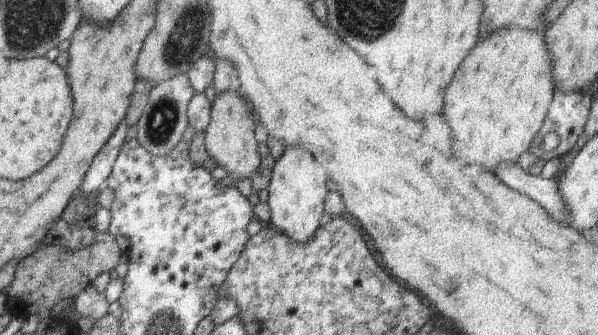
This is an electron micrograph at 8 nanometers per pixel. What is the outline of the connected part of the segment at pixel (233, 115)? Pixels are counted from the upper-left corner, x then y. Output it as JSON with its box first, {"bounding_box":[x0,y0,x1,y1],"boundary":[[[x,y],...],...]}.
{"bounding_box":[205,92,261,180],"boundary":[[[234,92],[217,93],[211,103],[211,118],[205,129],[205,146],[207,152],[216,160],[217,165],[226,168],[228,175],[237,180],[250,179],[259,168],[261,156],[258,153],[258,142],[254,137],[254,128],[258,121],[254,111],[242,95]]]}

